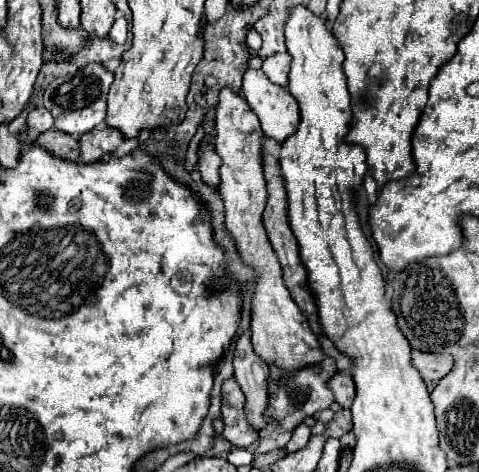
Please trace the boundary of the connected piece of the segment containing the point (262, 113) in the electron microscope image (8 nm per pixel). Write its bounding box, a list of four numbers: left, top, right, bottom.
[241,70,299,142]

